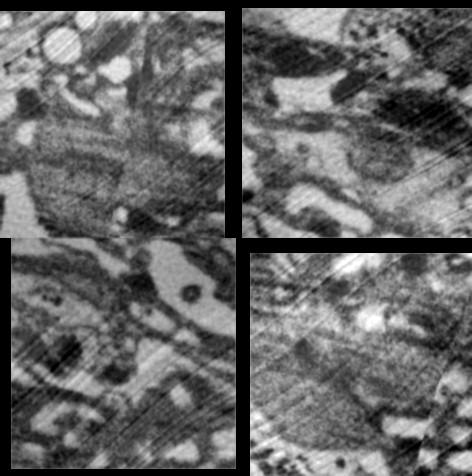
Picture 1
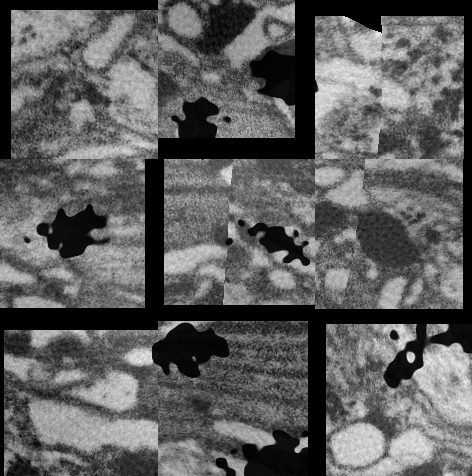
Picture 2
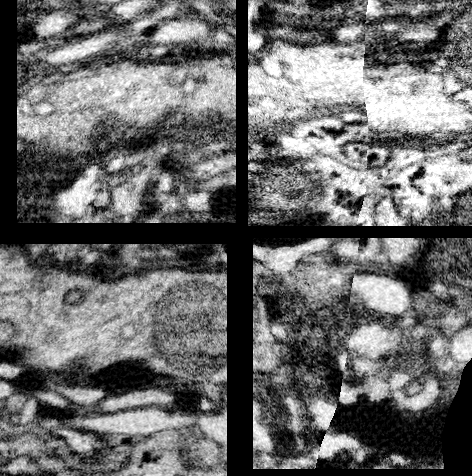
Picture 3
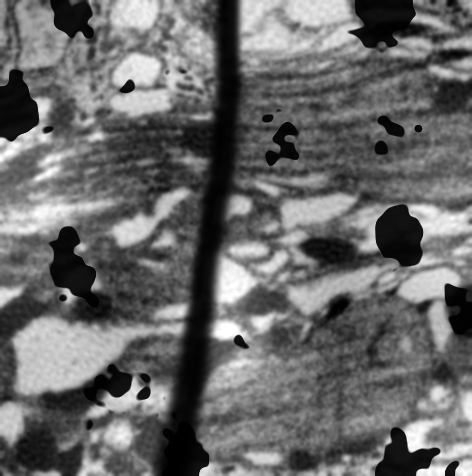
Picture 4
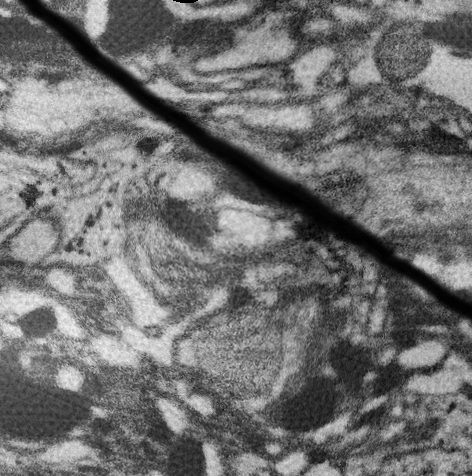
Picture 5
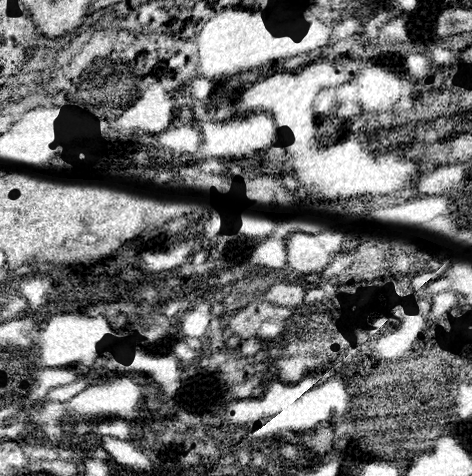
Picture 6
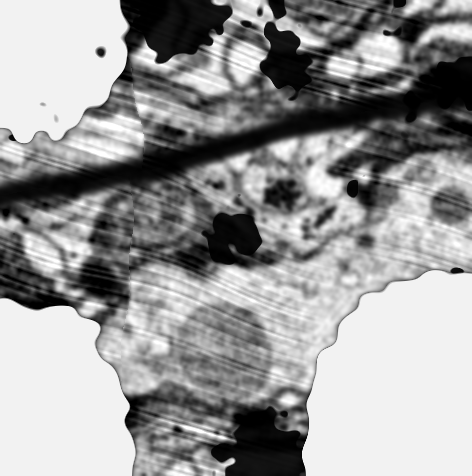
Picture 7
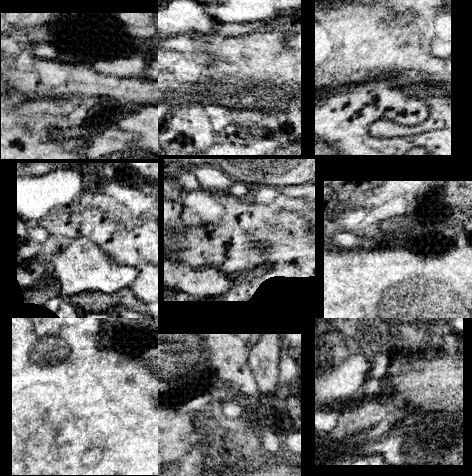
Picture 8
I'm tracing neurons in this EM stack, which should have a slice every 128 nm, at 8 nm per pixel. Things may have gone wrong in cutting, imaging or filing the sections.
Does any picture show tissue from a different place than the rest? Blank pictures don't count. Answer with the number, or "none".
none

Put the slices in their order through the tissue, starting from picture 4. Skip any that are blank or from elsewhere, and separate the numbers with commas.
4, 2, 1, 6, 5, 3, 8, 7

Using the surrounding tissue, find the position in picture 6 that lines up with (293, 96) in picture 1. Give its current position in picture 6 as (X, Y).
(252, 153)

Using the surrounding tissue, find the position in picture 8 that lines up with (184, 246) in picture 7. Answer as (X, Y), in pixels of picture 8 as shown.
(452, 224)

